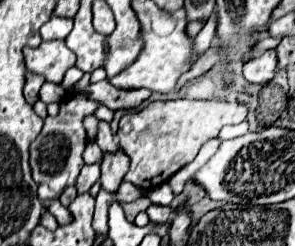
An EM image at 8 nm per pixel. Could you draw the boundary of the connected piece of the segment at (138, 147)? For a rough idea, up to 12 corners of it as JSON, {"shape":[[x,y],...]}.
{"shape":[[152,102],[126,112],[124,180],[148,190],[192,162],[246,106]]}

